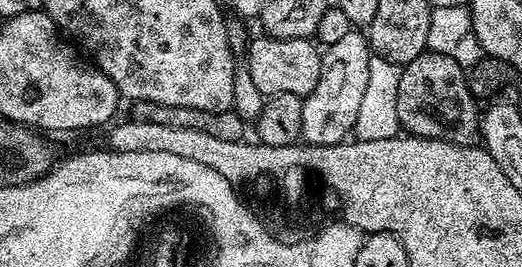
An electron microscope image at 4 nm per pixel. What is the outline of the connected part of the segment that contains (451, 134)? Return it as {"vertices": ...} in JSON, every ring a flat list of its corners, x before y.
{"vertices":[[426,51,422,55,418,55,418,59,414,59,409,65,403,66,400,70,400,78,398,79,398,119,400,120,400,128,405,134,411,135,412,137,428,137,432,141,448,141,451,145,472,145,477,140,481,118,478,109,476,113,476,105,478,105,478,101,477,98,472,96,472,92,468,86,466,69,454,59,450,59,447,53]]}

